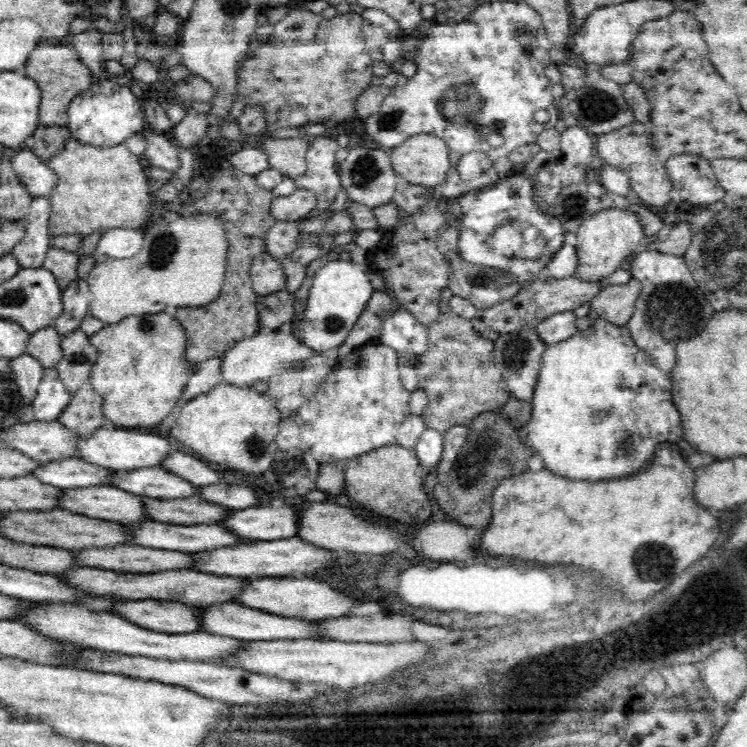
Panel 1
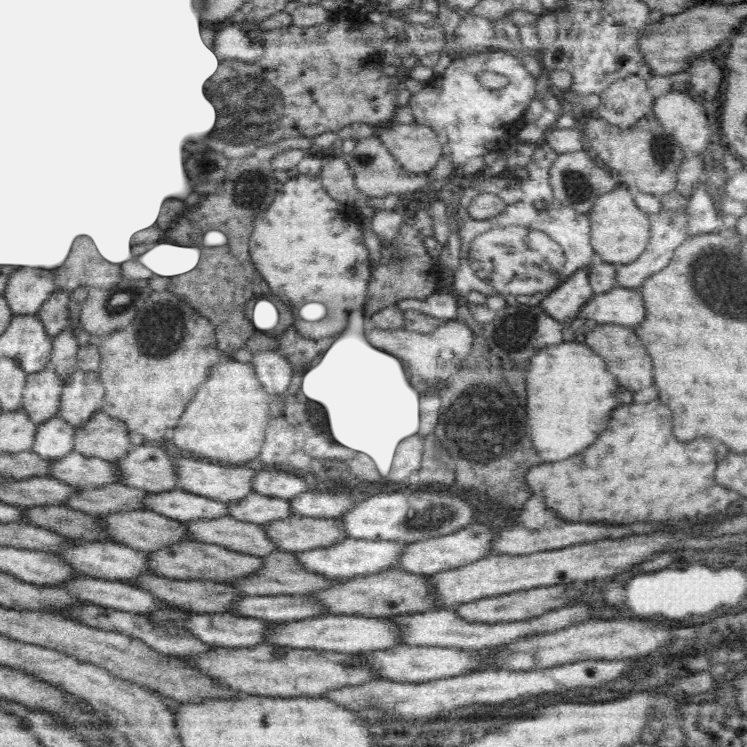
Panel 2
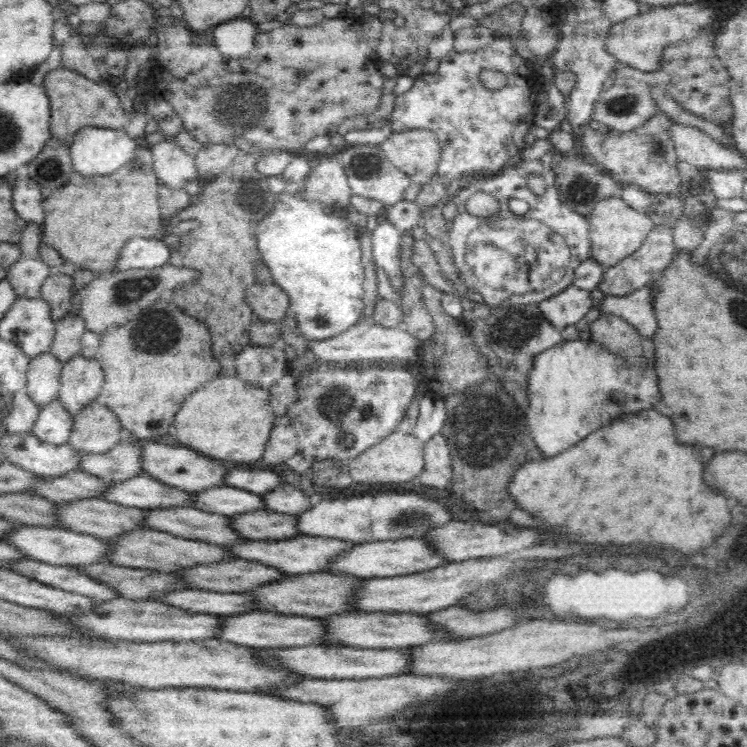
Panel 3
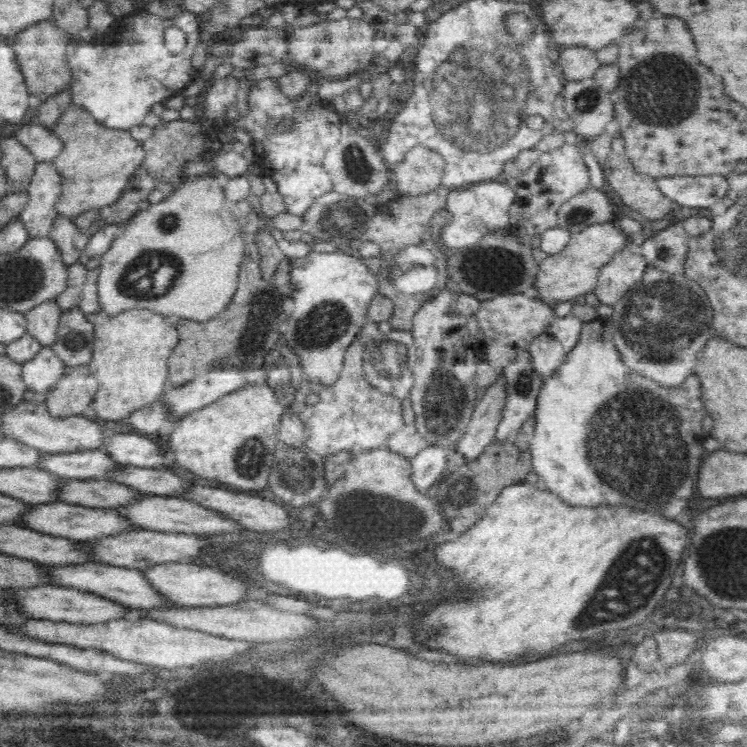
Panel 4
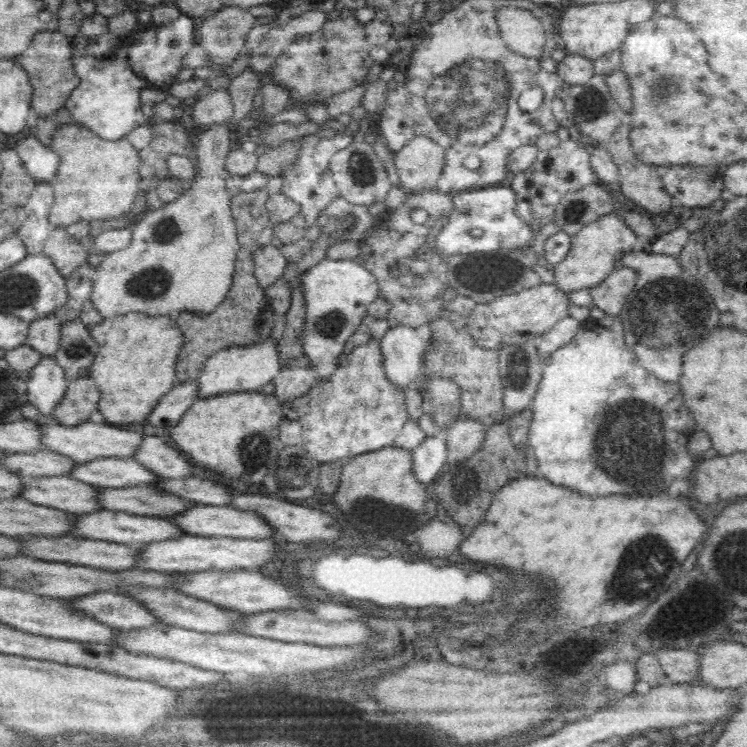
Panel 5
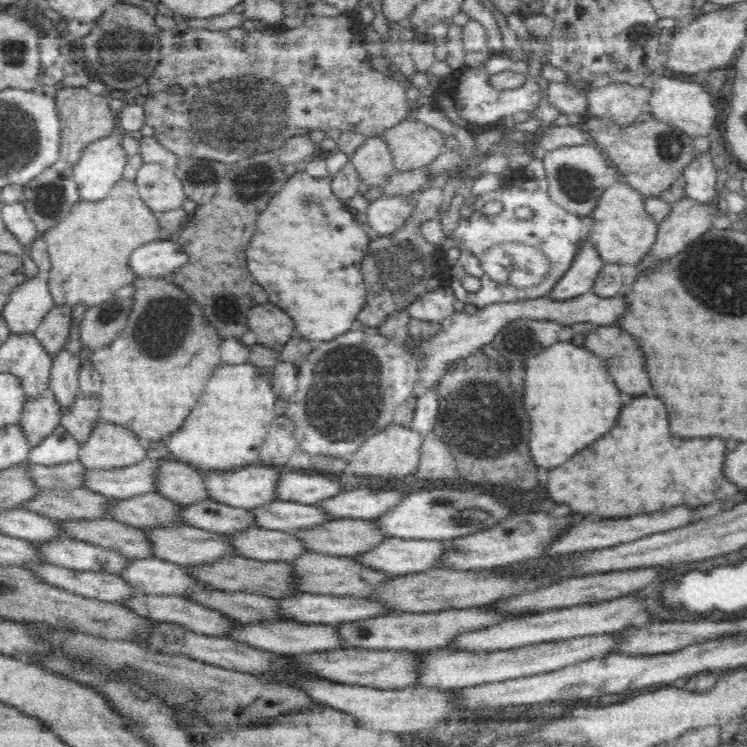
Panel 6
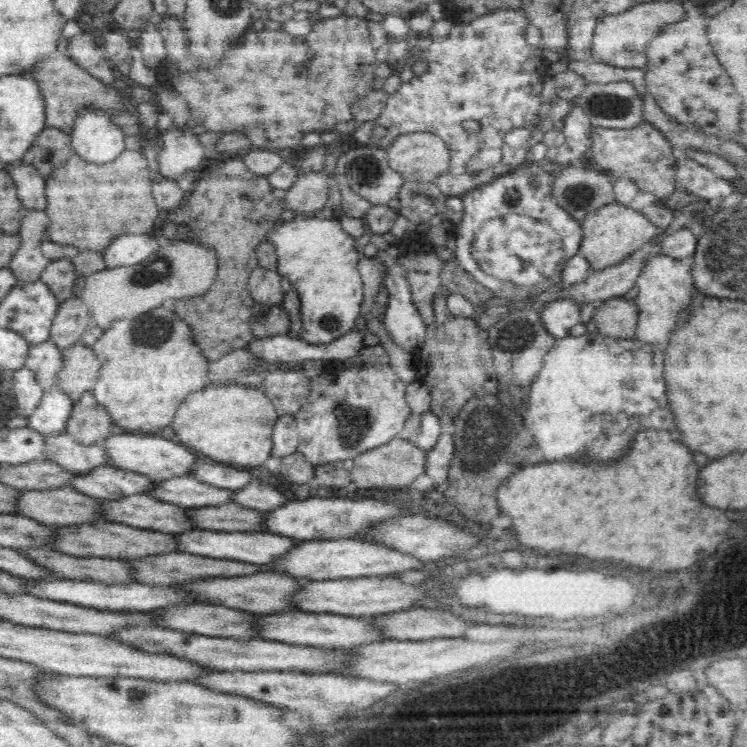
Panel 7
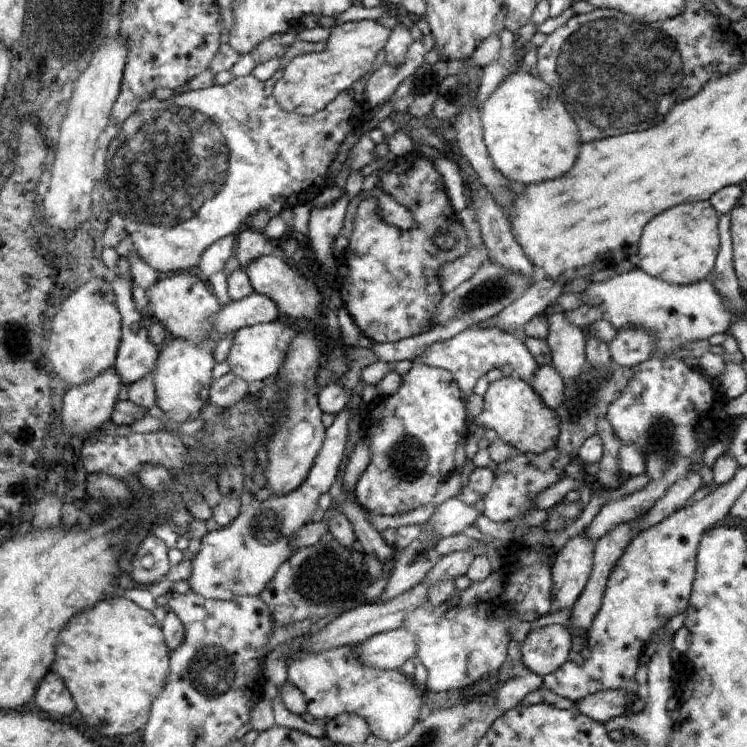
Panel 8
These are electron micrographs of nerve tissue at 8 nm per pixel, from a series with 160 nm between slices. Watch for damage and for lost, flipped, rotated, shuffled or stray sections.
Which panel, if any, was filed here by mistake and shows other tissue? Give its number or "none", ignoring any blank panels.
8

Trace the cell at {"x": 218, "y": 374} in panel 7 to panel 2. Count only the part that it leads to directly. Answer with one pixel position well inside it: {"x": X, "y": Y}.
{"x": 274, "y": 371}

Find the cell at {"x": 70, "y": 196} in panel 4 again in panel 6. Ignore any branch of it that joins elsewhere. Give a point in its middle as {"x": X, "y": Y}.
{"x": 91, "y": 251}

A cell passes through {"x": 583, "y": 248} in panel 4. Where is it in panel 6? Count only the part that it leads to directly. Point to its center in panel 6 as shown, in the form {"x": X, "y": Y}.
{"x": 623, "y": 232}

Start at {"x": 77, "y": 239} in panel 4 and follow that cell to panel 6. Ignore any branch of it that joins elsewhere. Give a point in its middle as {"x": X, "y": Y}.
{"x": 52, "y": 333}

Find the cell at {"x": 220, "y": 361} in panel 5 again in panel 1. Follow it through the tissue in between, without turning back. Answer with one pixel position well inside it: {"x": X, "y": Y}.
{"x": 266, "y": 355}

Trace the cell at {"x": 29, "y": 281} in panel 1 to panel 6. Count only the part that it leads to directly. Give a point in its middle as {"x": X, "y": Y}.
{"x": 22, "y": 354}

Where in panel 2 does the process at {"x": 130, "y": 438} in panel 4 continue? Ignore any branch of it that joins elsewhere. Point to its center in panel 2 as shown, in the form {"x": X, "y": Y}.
{"x": 274, "y": 482}

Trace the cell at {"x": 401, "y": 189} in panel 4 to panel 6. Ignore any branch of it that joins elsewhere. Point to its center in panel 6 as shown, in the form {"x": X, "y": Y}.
{"x": 414, "y": 145}

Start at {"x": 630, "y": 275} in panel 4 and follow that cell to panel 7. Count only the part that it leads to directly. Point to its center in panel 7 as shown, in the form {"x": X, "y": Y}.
{"x": 617, "y": 317}

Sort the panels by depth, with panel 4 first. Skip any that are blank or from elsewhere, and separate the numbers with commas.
4, 5, 1, 7, 3, 2, 6

